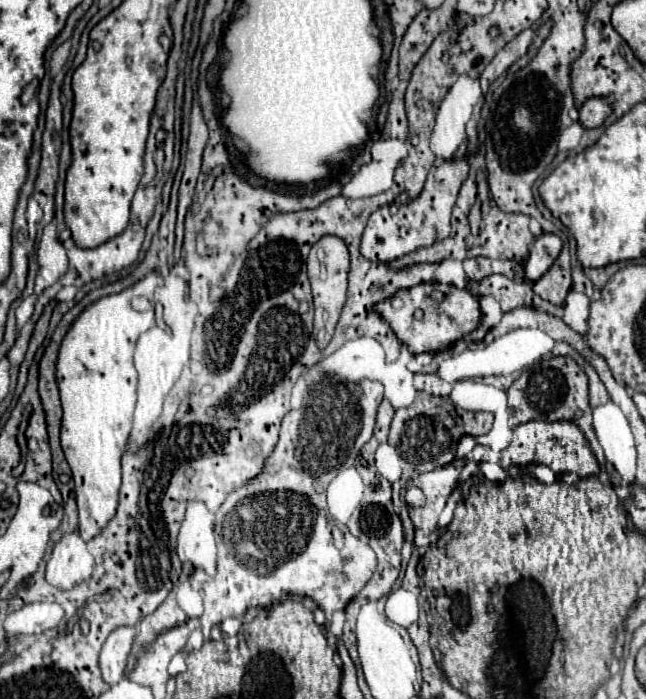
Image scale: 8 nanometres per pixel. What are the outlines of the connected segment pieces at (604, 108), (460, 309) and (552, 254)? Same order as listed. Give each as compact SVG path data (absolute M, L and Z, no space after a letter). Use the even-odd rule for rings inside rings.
M589 98L579 108L579 122L583 128L597 128L611 114L611 106L603 98Z
M435 282L417 284L407 290L399 290L393 298L387 298L375 306L383 318L387 318L389 326L397 334L397 338L409 346L413 354L433 352L445 348L447 344L457 342L467 332L479 326L479 302L477 296L469 290L457 290L455 286L443 286Z
M541 234L539 238L535 238L533 246L531 246L531 254L525 262L525 276L529 280L539 280L555 262L555 258L561 252L561 238L555 234Z

